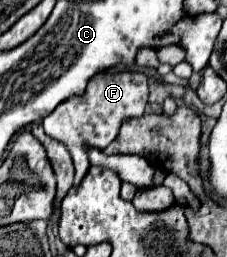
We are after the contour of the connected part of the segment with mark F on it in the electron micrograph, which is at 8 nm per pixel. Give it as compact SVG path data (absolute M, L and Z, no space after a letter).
M110 70L110 72L100 72L98 76L92 76L82 96L72 96L72 100L64 100L62 104L58 104L54 112L50 112L50 116L42 120L46 134L66 144L68 152L72 154L72 160L76 166L74 186L78 186L84 180L90 168L86 148L95 147L101 150L106 148L116 138L122 120L132 118L132 116L136 118L142 116L146 104L148 104L148 82L142 72L130 72L130 70L112 72Z

